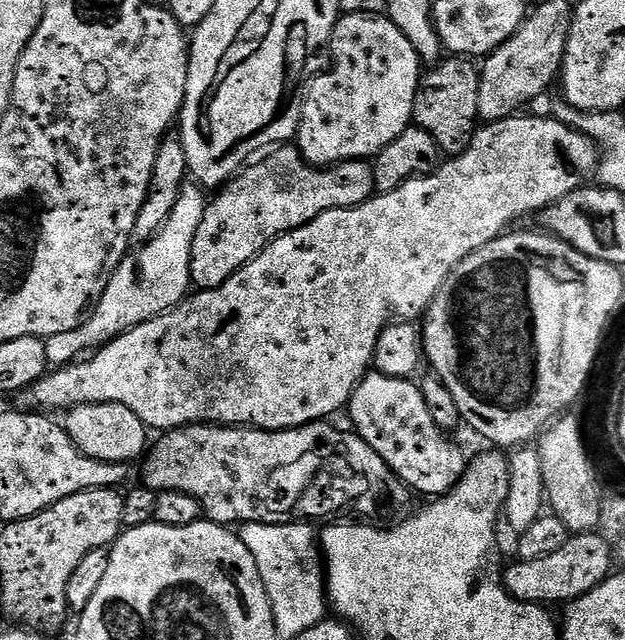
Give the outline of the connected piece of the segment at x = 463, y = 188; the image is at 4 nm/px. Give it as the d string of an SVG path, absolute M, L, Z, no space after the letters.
M518 113L494 123L486 122L480 129L474 131L471 145L467 145L463 153L446 158L430 175L408 179L403 185L399 185L399 189L391 189L391 193L374 194L373 198L358 207L331 209L315 217L307 225L281 235L268 243L250 263L243 265L230 279L223 281L223 285L190 294L170 311L140 323L138 327L123 332L104 347L97 348L84 361L74 362L46 374L45 378L24 392L23 398L30 403L28 404L30 408L40 409L45 413L57 413L53 411L61 410L64 412L81 403L118 403L131 409L131 413L135 413L135 417L139 417L139 421L143 421L150 432L157 431L156 433L189 427L192 423L257 427L260 431L289 431L292 427L328 420L330 418L328 415L333 415L336 411L344 412L359 381L364 375L369 374L372 368L375 345L385 327L398 321L420 320L428 311L431 301L435 301L443 281L447 281L450 273L468 255L495 241L500 235L506 234L514 226L512 223L516 219L521 219L532 211L539 213L555 201L559 201L559 197L567 197L567 193L586 186L588 179L585 178L588 175L590 178L596 172L599 162L597 144L582 131L568 127L556 117L540 119L537 115L525 114L529 113Z

